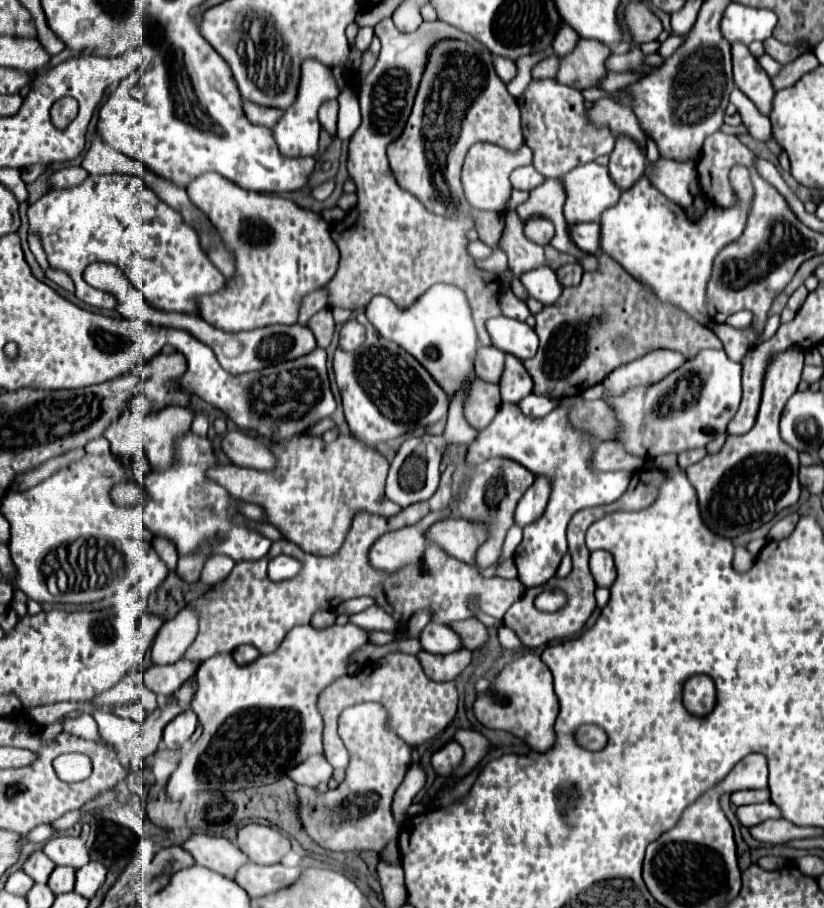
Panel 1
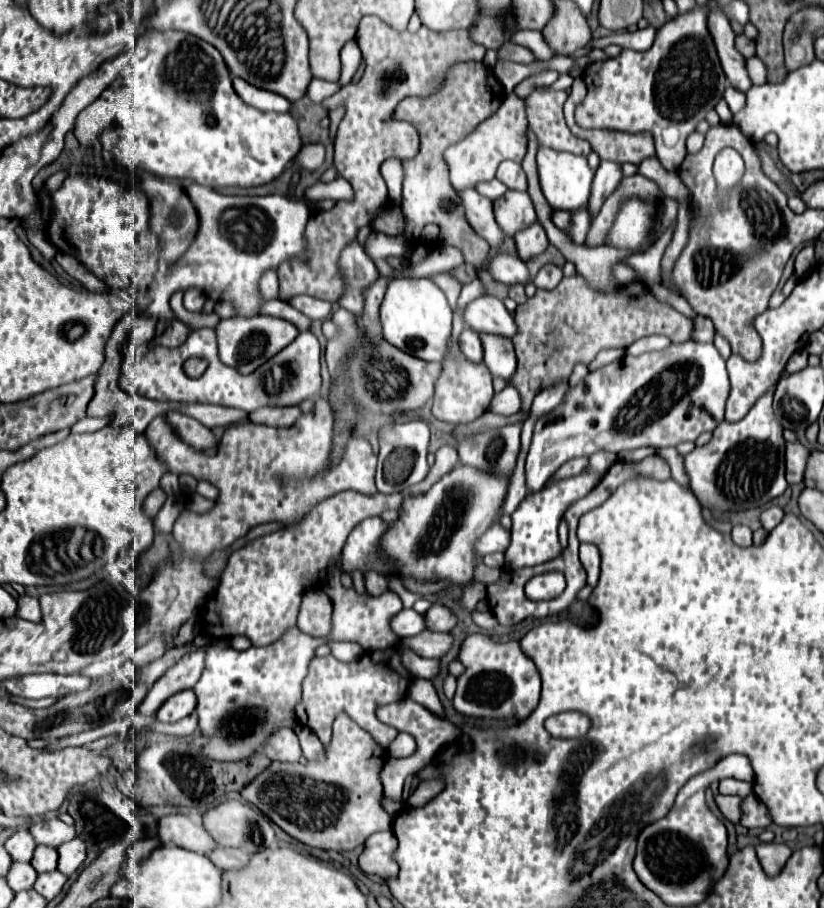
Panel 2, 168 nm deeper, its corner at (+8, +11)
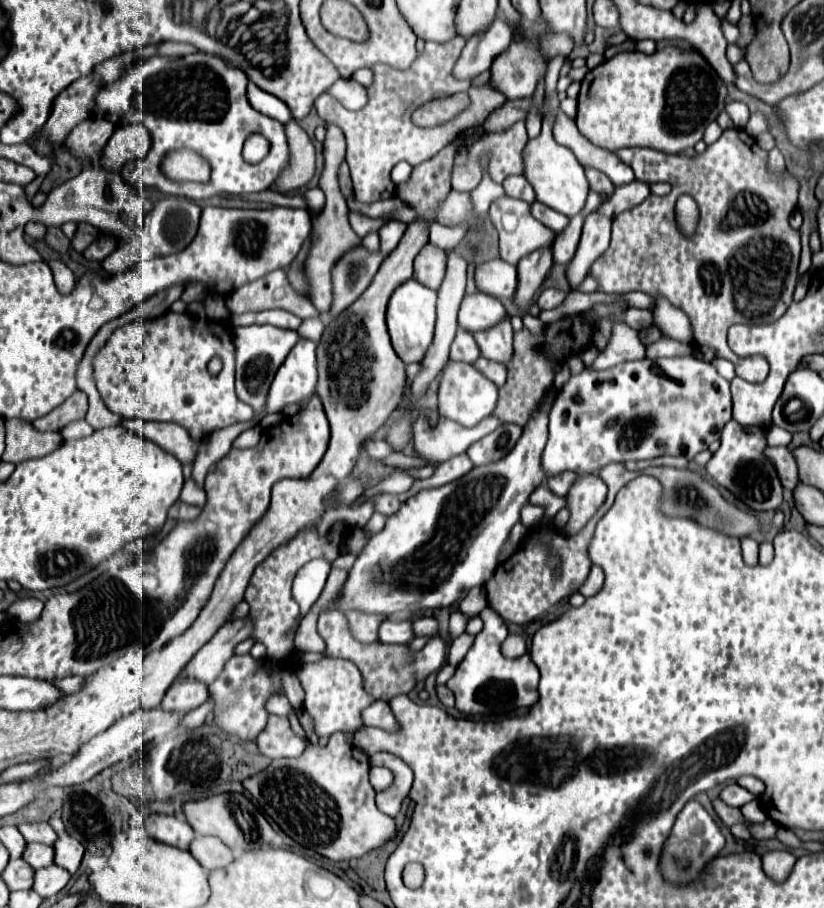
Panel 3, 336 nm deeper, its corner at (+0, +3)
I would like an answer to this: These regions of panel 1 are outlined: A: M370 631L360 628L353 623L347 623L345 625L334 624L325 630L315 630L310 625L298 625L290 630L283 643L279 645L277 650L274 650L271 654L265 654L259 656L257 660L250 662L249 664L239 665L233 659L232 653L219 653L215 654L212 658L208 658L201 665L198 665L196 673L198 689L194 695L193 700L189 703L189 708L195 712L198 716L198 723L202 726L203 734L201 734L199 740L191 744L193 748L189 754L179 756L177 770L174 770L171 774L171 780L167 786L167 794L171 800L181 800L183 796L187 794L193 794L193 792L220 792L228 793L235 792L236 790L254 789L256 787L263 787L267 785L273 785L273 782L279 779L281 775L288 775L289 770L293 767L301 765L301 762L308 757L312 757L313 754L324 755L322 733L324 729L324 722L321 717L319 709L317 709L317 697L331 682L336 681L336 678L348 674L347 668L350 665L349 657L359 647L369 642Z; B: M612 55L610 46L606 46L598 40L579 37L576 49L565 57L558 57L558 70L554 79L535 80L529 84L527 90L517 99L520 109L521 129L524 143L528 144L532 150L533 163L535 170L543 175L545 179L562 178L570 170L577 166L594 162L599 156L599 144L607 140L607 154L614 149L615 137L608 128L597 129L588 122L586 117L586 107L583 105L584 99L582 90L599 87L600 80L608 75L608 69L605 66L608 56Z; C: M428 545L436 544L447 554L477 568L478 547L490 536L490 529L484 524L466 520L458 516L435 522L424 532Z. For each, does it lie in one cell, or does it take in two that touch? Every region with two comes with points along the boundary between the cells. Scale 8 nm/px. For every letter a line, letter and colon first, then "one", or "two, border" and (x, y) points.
A: one
B: two, border (554, 79), (567, 85), (580, 91)
C: one

